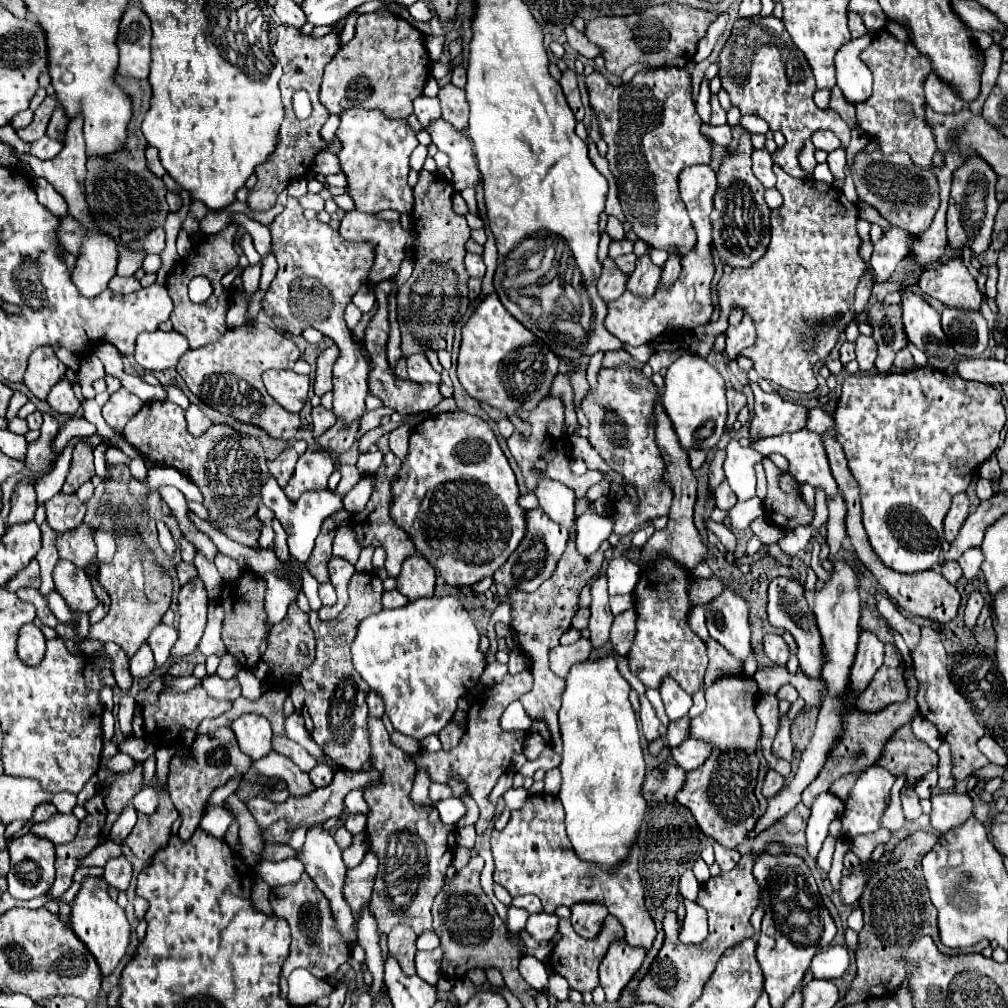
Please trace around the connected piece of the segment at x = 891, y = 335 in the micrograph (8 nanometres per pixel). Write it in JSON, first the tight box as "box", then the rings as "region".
{"box":[866,304,908,372],"region":[[[874,304],[866,310],[866,318],[868,318],[868,324],[872,326],[872,338],[878,344],[876,370],[890,372],[896,352],[906,348],[908,344],[908,336],[902,324],[902,306]]]}

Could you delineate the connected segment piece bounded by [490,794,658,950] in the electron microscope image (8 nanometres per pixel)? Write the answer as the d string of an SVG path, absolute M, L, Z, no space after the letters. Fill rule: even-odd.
M550 794L530 796L520 810L512 812L504 830L492 832L490 848L492 848L494 862L496 862L494 882L502 884L510 892L512 898L524 896L524 894L536 894L542 900L542 906L546 912L554 912L562 904L564 906L574 906L578 902L604 904L608 908L608 912L622 922L622 926L626 930L626 942L630 946L642 946L646 950L652 948L652 942L658 932L656 932L650 912L644 906L644 890L642 890L642 882L640 882L640 874L638 874L638 850L634 848L634 852L630 854L630 860L626 860L626 864L622 864L622 868L618 868L618 872L614 876L602 876L602 872L598 872L598 868L590 868L590 864L582 864L582 860L578 860L578 856L574 856L574 850L570 848L570 840L564 834L564 808L562 808L562 802L558 800L558 796L550 796Z

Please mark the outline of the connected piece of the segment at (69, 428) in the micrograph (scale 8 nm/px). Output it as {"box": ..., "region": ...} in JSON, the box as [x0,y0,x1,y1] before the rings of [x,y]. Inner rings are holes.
{"box":[54,416,96,454],"region":[[[76,416],[68,418],[68,422],[60,428],[60,432],[58,432],[56,440],[54,440],[54,448],[60,454],[62,448],[68,444],[68,440],[72,436],[88,436],[88,434],[94,434],[94,432],[96,432],[96,426],[86,422],[84,418],[76,418]]]}

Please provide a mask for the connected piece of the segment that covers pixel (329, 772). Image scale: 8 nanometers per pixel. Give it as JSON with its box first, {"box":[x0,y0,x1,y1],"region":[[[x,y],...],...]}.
{"box":[308,764,334,788],"region":[[[318,764],[308,774],[310,774],[310,778],[312,778],[312,782],[314,782],[316,788],[328,786],[332,782],[332,778],[334,778],[334,770],[330,766],[326,766],[326,764]]]}

